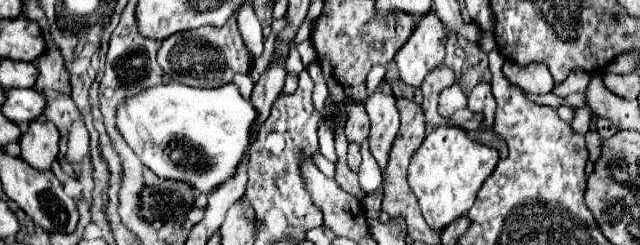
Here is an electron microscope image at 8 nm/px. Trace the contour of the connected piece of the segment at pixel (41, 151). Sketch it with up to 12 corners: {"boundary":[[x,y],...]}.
{"boundary":[[36,118],[18,146],[24,162],[50,170],[58,158],[58,130]]}

